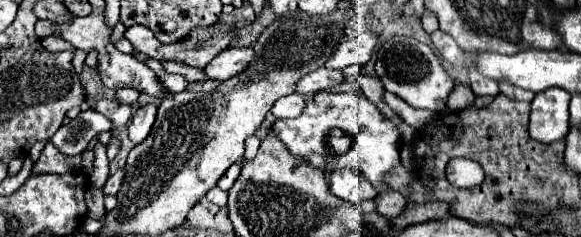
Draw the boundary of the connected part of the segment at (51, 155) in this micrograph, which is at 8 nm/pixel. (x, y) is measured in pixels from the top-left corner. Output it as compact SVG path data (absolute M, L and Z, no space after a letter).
M50 141L46 143L40 159L34 163L32 167L32 175L46 175L46 173L76 173L80 171L80 163L82 163L82 157L76 155L76 157L68 157L68 155L62 155Z

